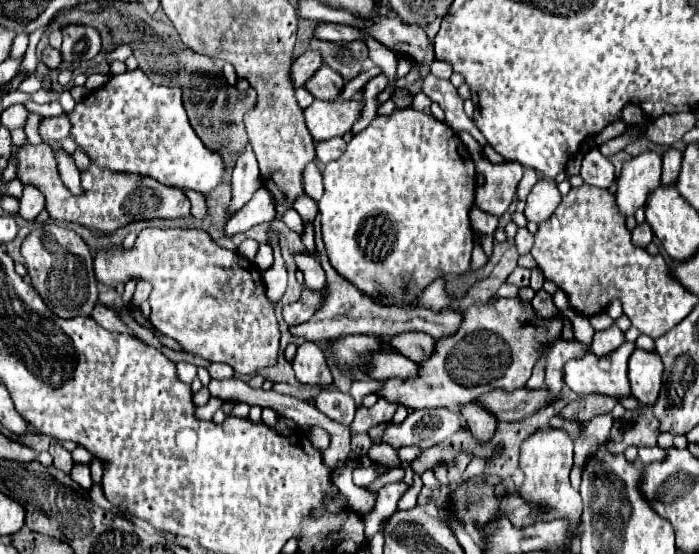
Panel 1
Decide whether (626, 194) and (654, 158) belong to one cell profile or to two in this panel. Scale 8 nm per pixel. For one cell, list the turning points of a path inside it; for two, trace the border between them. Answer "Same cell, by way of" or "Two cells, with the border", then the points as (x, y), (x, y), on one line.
Same cell, by way of (654, 170)

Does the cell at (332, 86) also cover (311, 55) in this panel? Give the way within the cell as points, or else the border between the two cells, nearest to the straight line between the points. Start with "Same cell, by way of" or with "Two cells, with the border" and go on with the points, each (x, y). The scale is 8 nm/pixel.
Two cells, with the border (305, 87), (305, 85), (308, 83), (308, 80), (314, 74), (316, 74), (316, 72), (322, 66), (325, 65)

